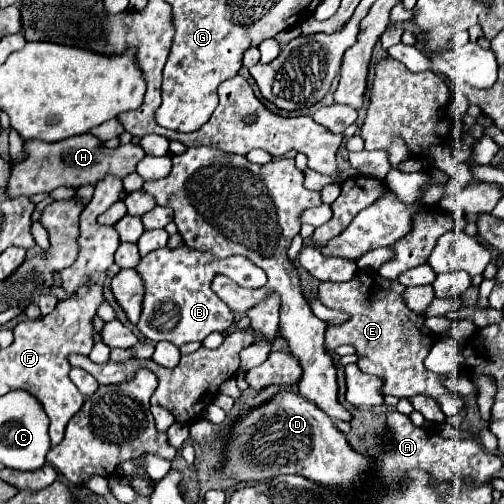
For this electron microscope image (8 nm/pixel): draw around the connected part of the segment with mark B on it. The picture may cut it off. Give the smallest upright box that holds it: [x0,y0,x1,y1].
[135,245,267,347]

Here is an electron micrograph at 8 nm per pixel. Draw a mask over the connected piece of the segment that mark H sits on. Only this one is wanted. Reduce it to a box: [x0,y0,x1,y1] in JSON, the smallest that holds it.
[5,133,145,197]

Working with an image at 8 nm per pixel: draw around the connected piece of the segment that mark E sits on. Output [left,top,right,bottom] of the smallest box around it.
[319,271,465,415]

